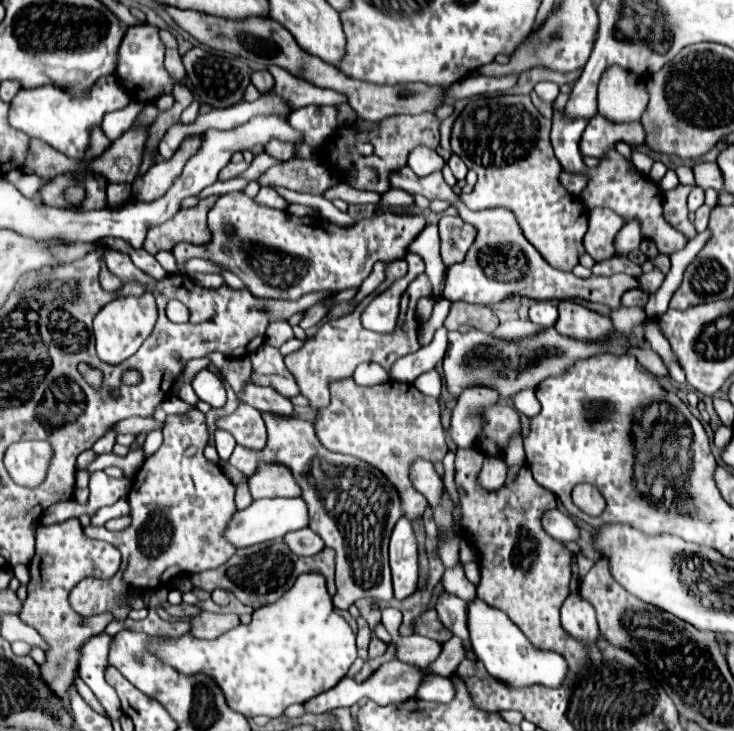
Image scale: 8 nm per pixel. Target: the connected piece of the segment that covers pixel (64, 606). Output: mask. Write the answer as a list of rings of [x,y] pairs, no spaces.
[[[70,518],[50,526],[40,524],[36,528],[36,556],[30,562],[28,598],[22,606],[20,620],[36,628],[36,632],[48,644],[46,662],[40,666],[40,678],[44,678],[44,684],[52,688],[52,694],[56,698],[66,698],[66,692],[74,682],[76,666],[80,662],[80,646],[84,646],[88,638],[100,634],[112,620],[110,614],[90,618],[76,614],[68,604],[68,594],[72,586],[76,586],[82,578],[112,576],[112,572],[116,572],[118,568],[120,568],[120,552],[108,542],[86,538],[78,518]]]

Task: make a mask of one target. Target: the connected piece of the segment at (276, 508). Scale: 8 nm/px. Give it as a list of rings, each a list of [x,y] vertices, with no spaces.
[[[272,498],[272,500],[254,500],[248,508],[238,510],[226,530],[226,538],[236,548],[246,548],[252,544],[284,538],[292,530],[308,526],[308,506],[302,498]]]

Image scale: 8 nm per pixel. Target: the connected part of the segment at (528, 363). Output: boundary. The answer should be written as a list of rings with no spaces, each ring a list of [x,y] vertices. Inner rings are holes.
[[[638,326],[634,330],[634,338],[626,338],[620,332],[614,334],[614,338],[606,344],[584,344],[584,342],[576,342],[572,338],[560,336],[554,328],[546,328],[542,334],[538,334],[536,338],[530,338],[526,342],[516,342],[516,344],[508,344],[508,342],[500,342],[496,338],[492,338],[492,334],[484,334],[476,328],[472,328],[466,334],[448,334],[448,350],[444,356],[444,380],[448,390],[458,396],[464,388],[480,384],[480,386],[492,386],[500,392],[500,396],[514,396],[516,392],[524,390],[524,388],[536,388],[540,380],[548,378],[548,376],[556,376],[562,374],[576,358],[588,358],[594,354],[602,354],[602,352],[612,352],[612,354],[624,354],[626,346],[630,344],[638,344],[644,334],[642,334],[642,326]]]

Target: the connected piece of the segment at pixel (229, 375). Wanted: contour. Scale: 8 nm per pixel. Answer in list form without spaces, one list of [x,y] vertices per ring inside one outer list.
[[[214,352],[208,358],[212,360],[214,366],[218,366],[222,370],[222,376],[232,386],[234,392],[244,390],[244,384],[250,380],[252,373],[252,364],[249,356],[244,356],[244,358],[224,358],[222,354]]]

